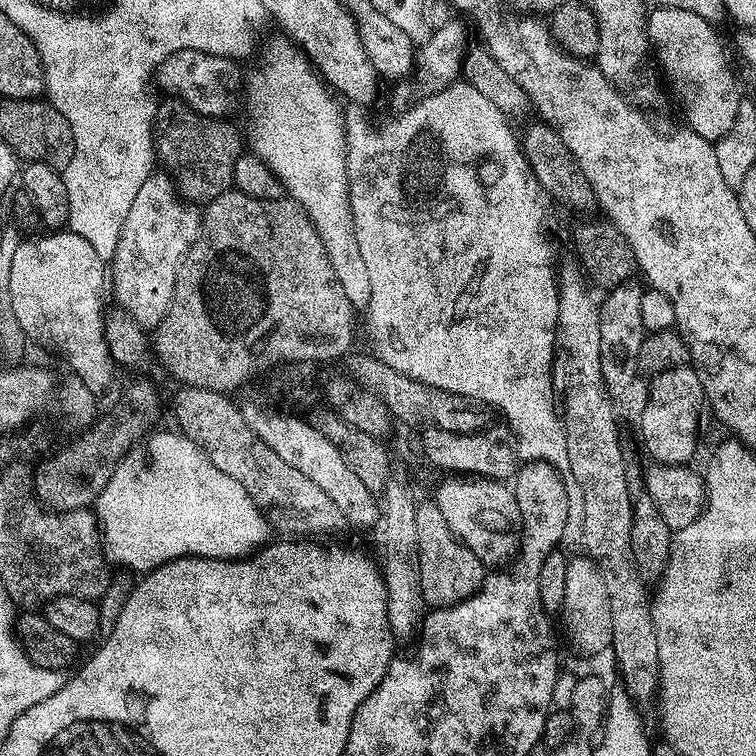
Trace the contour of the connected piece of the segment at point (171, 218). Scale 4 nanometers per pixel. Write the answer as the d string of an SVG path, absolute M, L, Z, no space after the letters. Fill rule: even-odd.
M163 170L153 171L142 182L130 214L122 222L122 234L110 261L110 286L114 288L117 305L142 330L155 329L168 313L177 276L173 264L195 227L192 212L172 200L171 185L171 176Z

